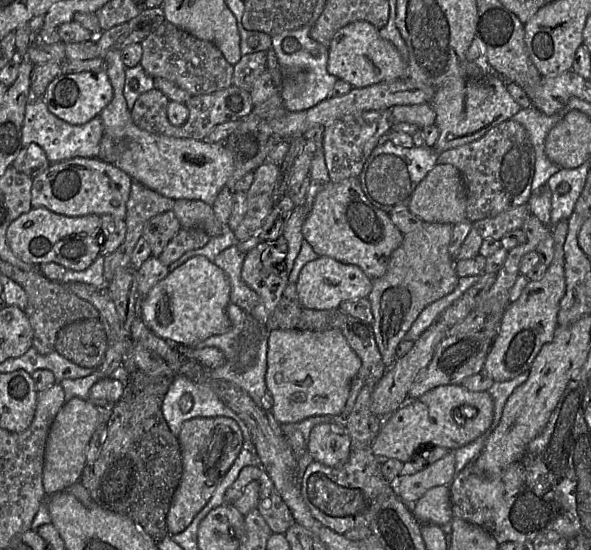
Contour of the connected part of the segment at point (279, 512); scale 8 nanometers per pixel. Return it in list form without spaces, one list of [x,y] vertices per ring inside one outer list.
[[[255,460],[254,465],[257,465],[260,470],[257,509],[273,533],[284,534],[295,523],[292,514],[280,495],[278,495],[265,469],[257,460]]]

